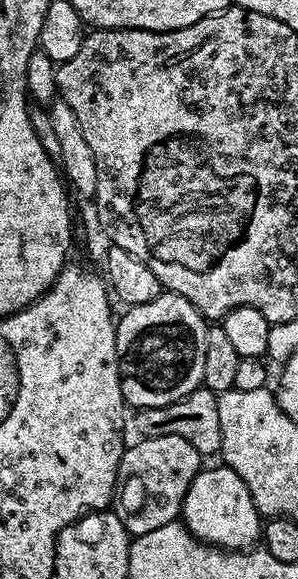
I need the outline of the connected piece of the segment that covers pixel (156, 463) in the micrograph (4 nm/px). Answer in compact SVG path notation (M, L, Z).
M153 436L139 438L128 445L119 461L119 476L117 479L117 501L113 509L121 524L127 529L128 535L138 536L145 532L153 532L161 528L161 524L176 521L182 515L183 501L189 492L189 484L199 474L201 456L197 448L189 440L181 440L181 436Z

